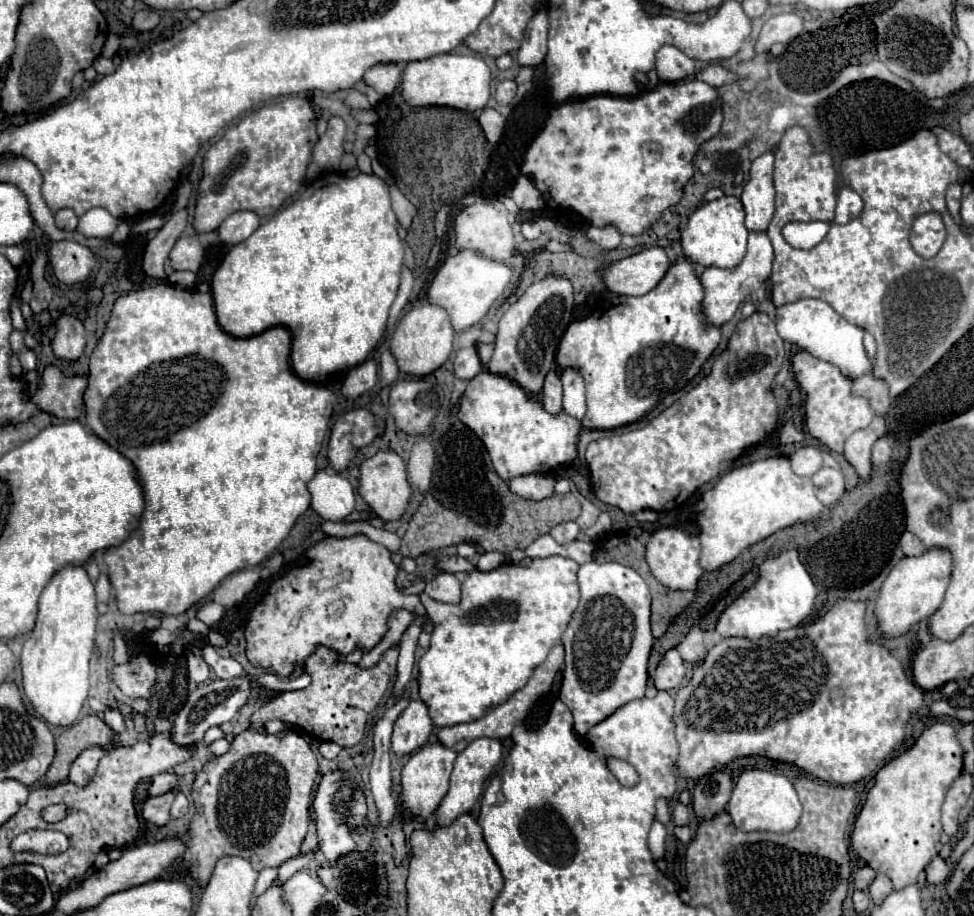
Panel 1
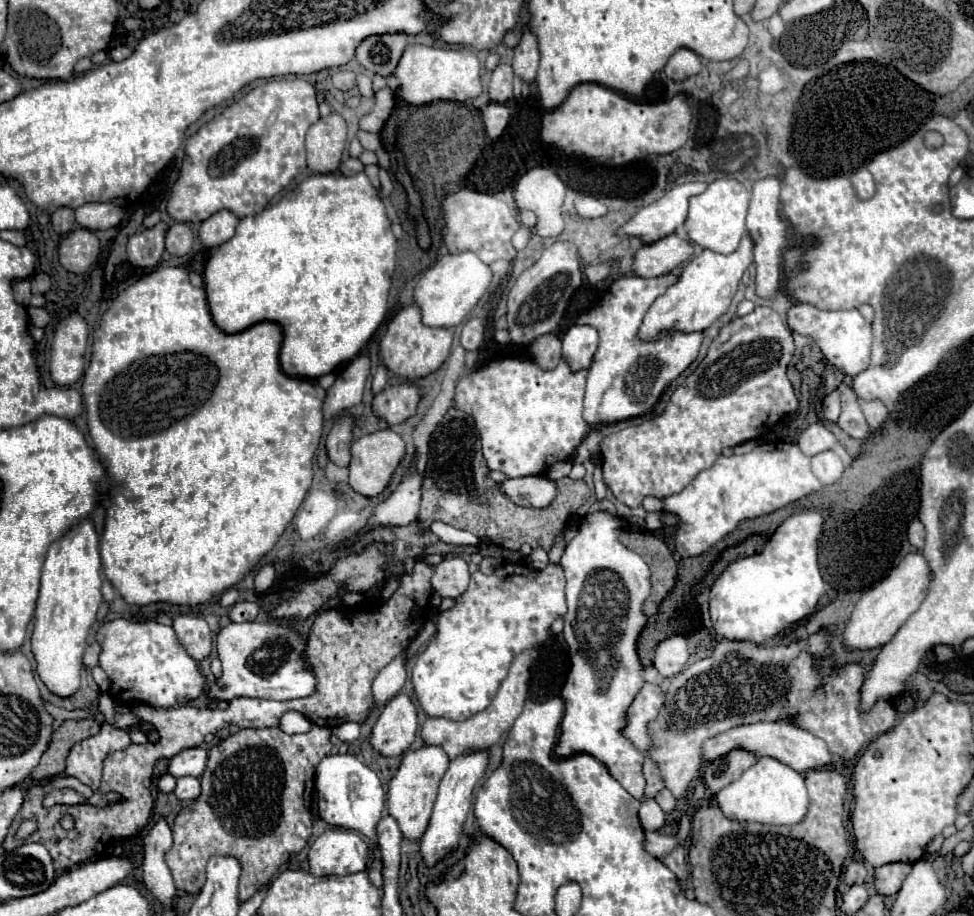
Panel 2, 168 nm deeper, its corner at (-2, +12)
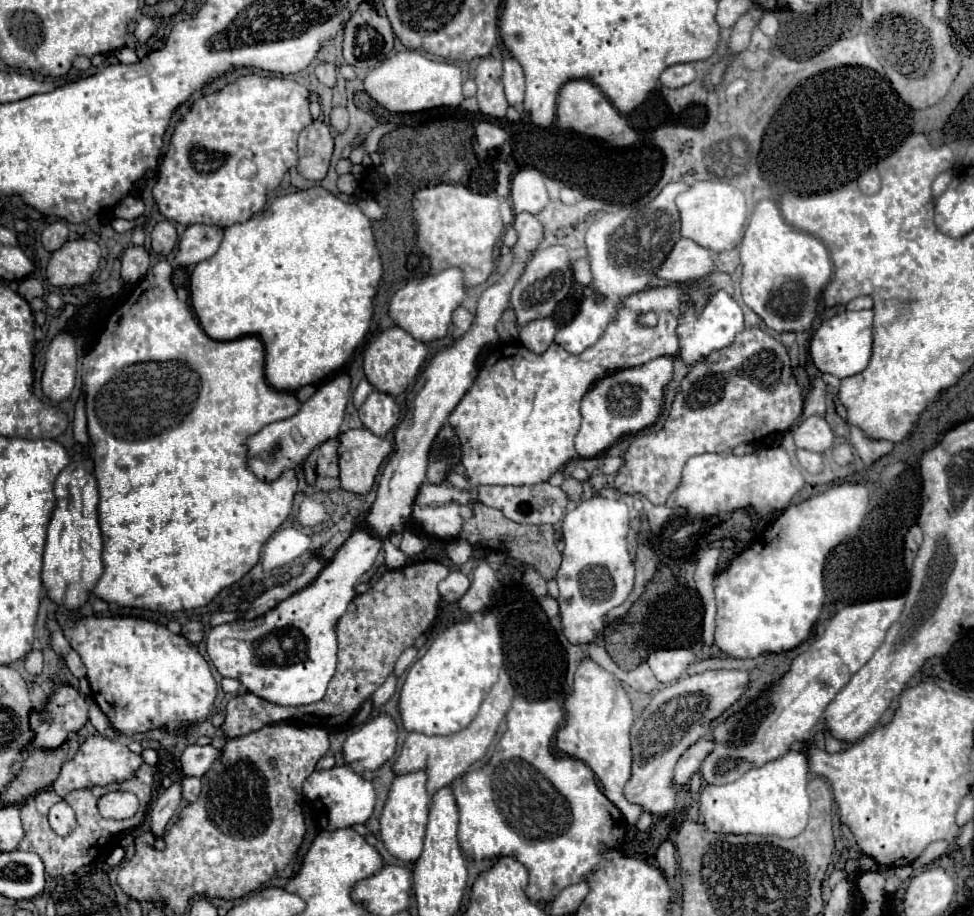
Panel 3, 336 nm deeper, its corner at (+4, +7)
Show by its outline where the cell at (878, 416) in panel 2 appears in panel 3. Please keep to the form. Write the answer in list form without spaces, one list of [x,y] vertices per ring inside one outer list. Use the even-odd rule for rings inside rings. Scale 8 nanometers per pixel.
[[[851,426],[851,438],[849,440],[855,446],[855,450],[859,452],[865,466],[871,466],[877,458],[881,458],[893,450],[893,444],[889,440],[873,440],[873,438],[865,436],[865,432],[857,426]]]

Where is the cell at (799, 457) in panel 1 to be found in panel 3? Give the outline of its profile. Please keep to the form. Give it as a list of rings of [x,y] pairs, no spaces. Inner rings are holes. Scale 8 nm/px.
[[[811,416],[807,420],[803,420],[795,430],[795,446],[801,450],[809,450],[809,452],[825,452],[833,446],[833,432],[829,428],[829,424],[825,422],[825,418],[821,416]]]

